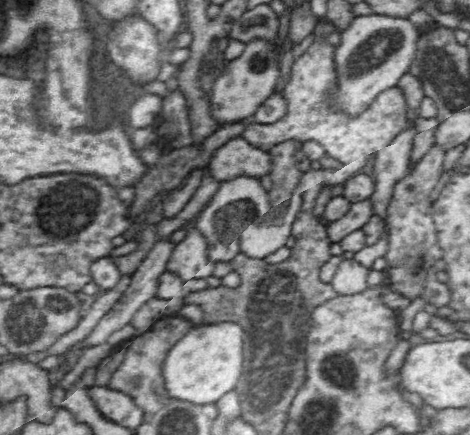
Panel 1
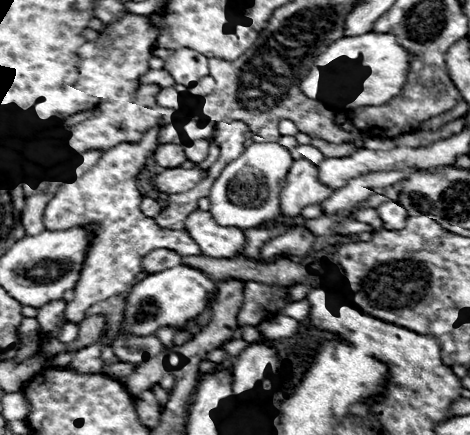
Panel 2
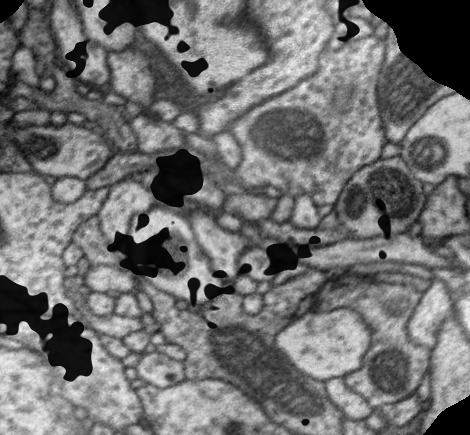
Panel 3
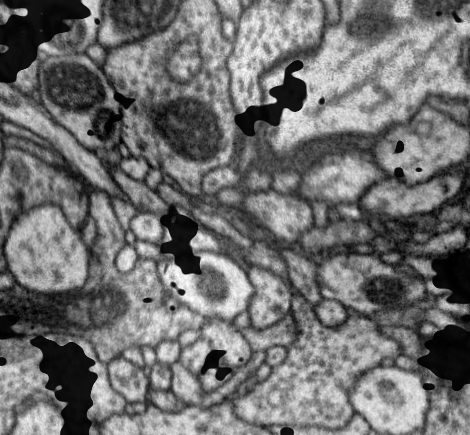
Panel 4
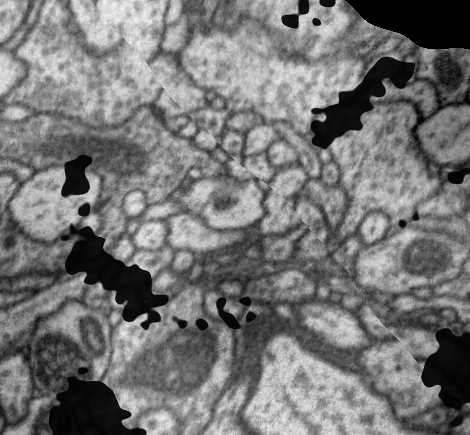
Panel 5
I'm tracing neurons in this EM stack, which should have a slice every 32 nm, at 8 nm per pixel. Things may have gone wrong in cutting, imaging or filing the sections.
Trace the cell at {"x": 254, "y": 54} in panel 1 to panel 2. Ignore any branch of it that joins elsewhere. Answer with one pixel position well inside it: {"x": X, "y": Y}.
{"x": 171, "y": 298}

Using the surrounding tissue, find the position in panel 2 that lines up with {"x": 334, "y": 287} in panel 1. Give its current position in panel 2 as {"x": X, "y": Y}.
{"x": 206, "y": 68}

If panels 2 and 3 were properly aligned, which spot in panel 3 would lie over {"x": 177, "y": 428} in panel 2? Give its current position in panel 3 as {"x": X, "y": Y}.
{"x": 48, "y": 40}

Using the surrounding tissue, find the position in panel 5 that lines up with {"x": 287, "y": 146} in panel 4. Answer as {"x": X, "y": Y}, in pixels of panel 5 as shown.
{"x": 288, "y": 345}

